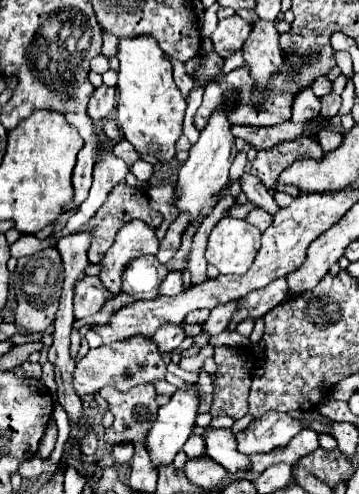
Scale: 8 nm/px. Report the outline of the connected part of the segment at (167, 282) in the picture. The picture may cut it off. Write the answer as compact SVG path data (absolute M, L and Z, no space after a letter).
M170 271L168 277L160 285L160 295L180 295L182 291L184 291L182 273L180 271Z

